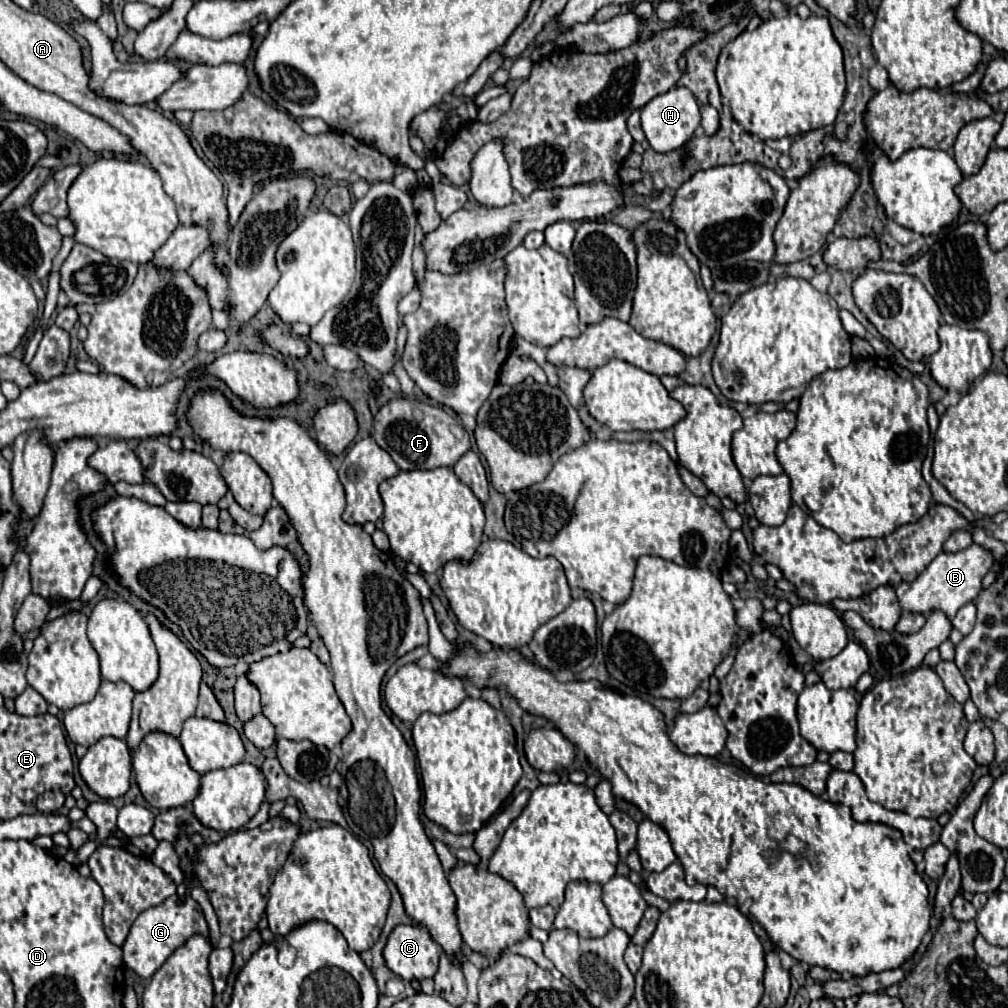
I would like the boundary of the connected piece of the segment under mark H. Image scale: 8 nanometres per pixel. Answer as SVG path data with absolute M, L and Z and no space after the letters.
M682 86L670 88L668 92L652 98L642 108L644 134L656 152L672 152L682 148L692 138L692 132L696 130L698 124L700 124L700 108L696 104L696 98L688 88Z

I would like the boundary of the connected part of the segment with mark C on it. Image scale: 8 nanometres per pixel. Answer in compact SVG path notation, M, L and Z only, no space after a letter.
M398 924L384 946L386 966L404 980L432 978L438 970L440 944L422 926Z

